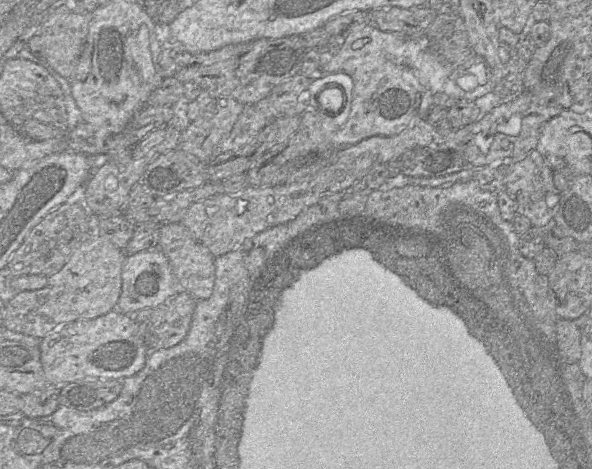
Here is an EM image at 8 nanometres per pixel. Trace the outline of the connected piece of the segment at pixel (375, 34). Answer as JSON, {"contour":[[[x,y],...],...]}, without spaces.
{"contour":[[[360,24],[360,25],[355,25],[351,29],[349,29],[344,35],[343,35],[343,42],[340,50],[334,54],[331,59],[324,64],[320,71],[326,72],[326,73],[337,73],[337,72],[343,72],[348,74],[352,81],[353,81],[353,96],[352,96],[352,101],[351,101],[351,108],[349,115],[347,117],[346,122],[342,127],[340,127],[338,130],[335,132],[327,132],[325,130],[321,130],[316,126],[315,119],[312,115],[312,113],[307,109],[305,110],[301,115],[300,115],[300,130],[302,132],[305,132],[309,138],[311,138],[315,142],[329,142],[336,146],[337,148],[343,148],[346,146],[351,146],[365,138],[371,137],[371,136],[376,136],[376,135],[393,135],[401,130],[405,129],[409,125],[411,125],[413,122],[417,121],[417,119],[426,119],[425,116],[433,106],[433,93],[430,92],[428,89],[426,89],[421,83],[418,81],[417,77],[413,73],[413,71],[403,65],[398,65],[395,64],[394,62],[391,61],[391,56],[393,56],[393,49],[397,48],[398,45],[401,45],[404,41],[405,38],[421,38],[421,37],[407,37],[404,34],[399,34],[396,32],[386,32],[386,31],[381,31],[378,28],[376,28],[373,24]]]}

